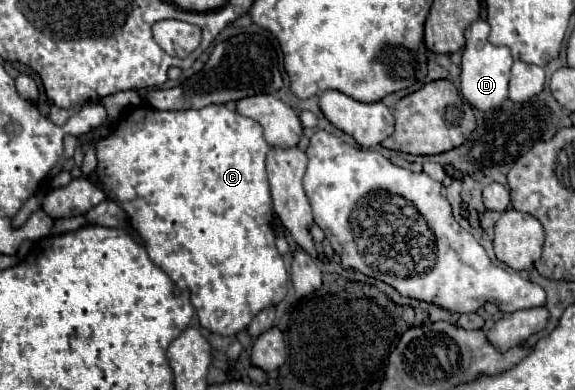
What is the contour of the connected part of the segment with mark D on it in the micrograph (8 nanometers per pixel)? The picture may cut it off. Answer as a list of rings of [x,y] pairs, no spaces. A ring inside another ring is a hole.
[[[477,19],[471,23],[465,31],[465,51],[463,51],[463,63],[461,63],[461,93],[463,97],[477,109],[491,109],[499,107],[507,99],[507,85],[511,77],[511,63],[513,57],[507,47],[497,47],[489,43],[489,23],[485,19]]]

